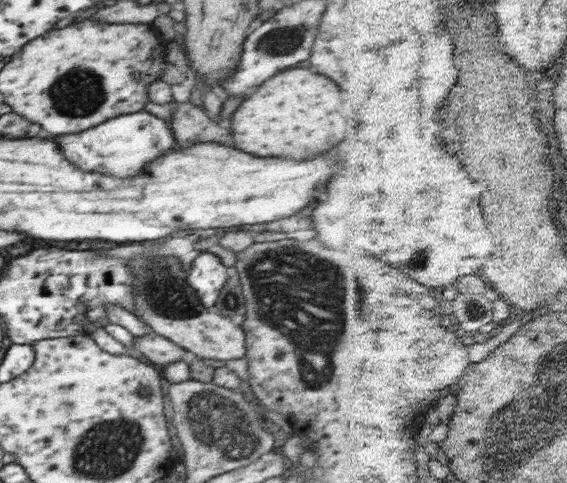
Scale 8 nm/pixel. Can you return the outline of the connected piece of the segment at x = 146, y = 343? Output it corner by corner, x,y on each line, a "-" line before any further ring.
153,332
141,337
134,336
133,345
141,353
142,360
151,361
157,365
181,361
181,357
187,352
176,343

